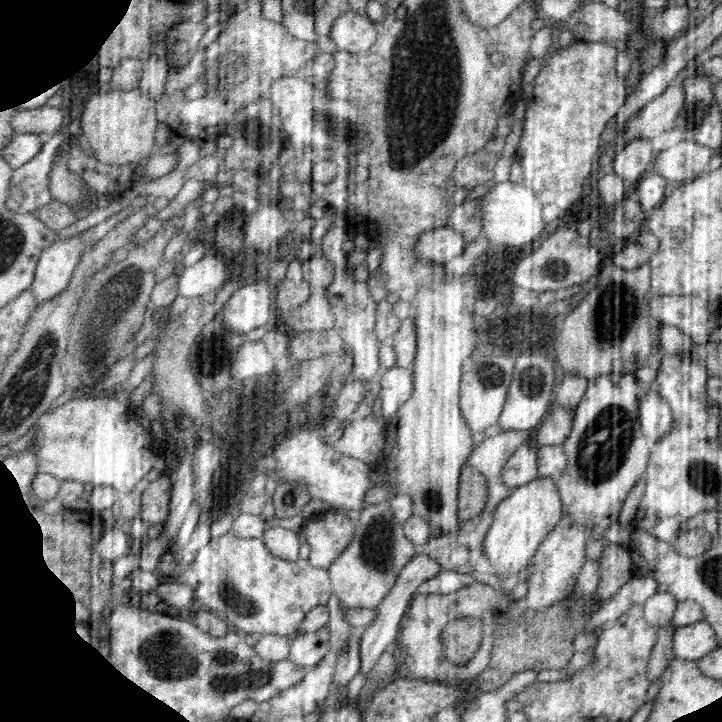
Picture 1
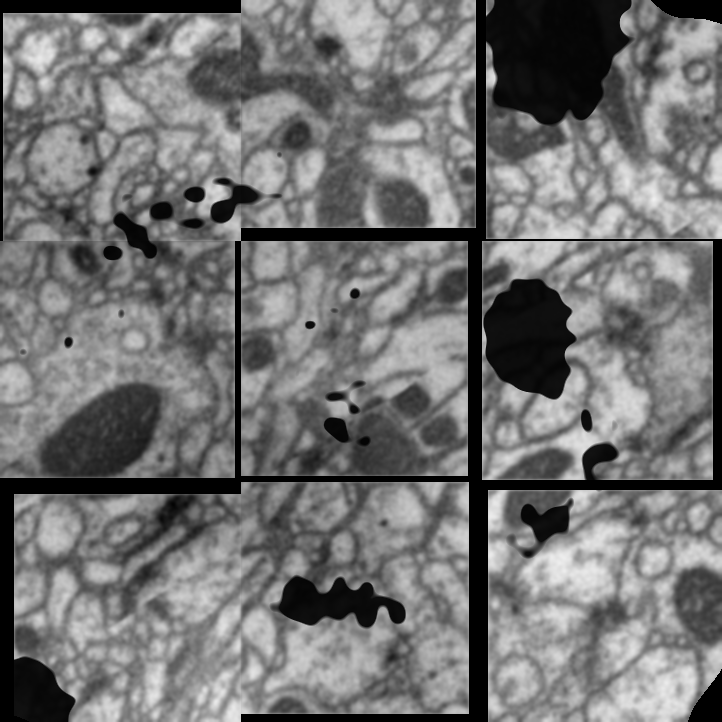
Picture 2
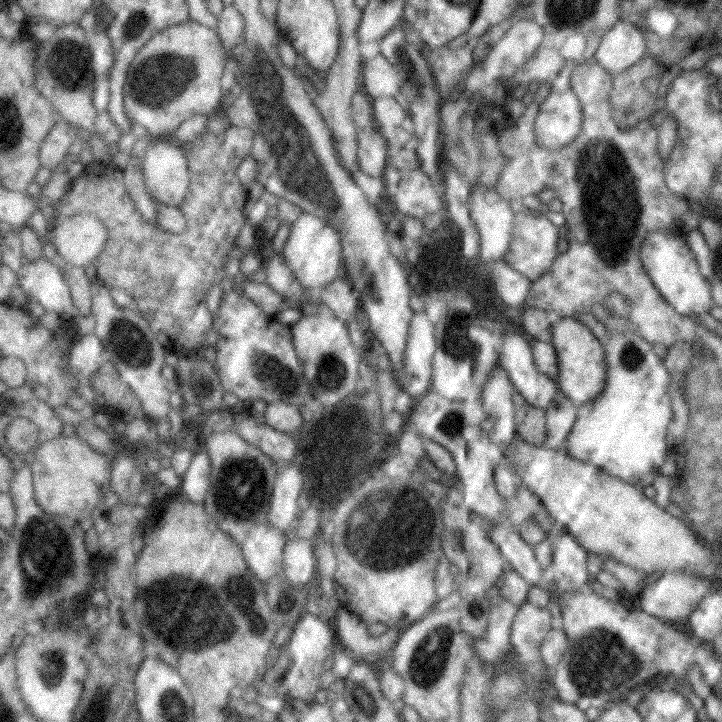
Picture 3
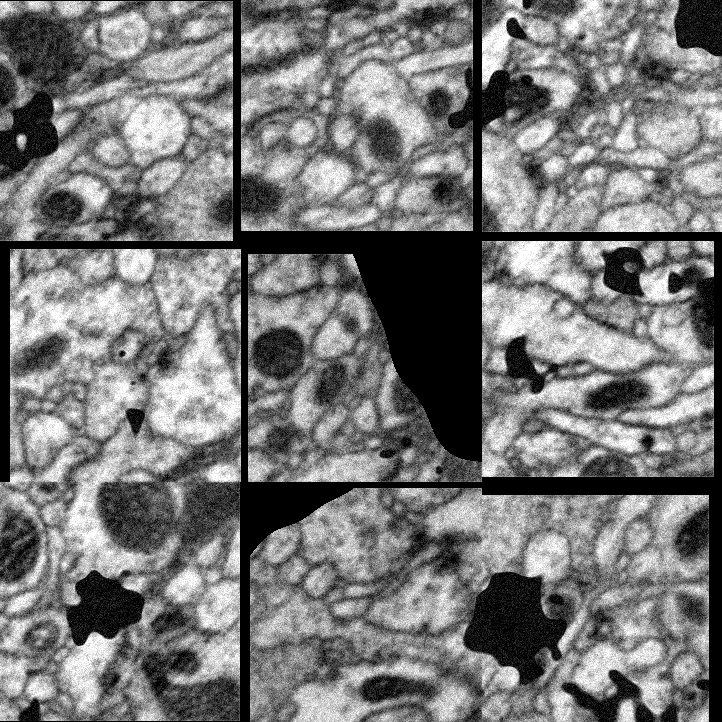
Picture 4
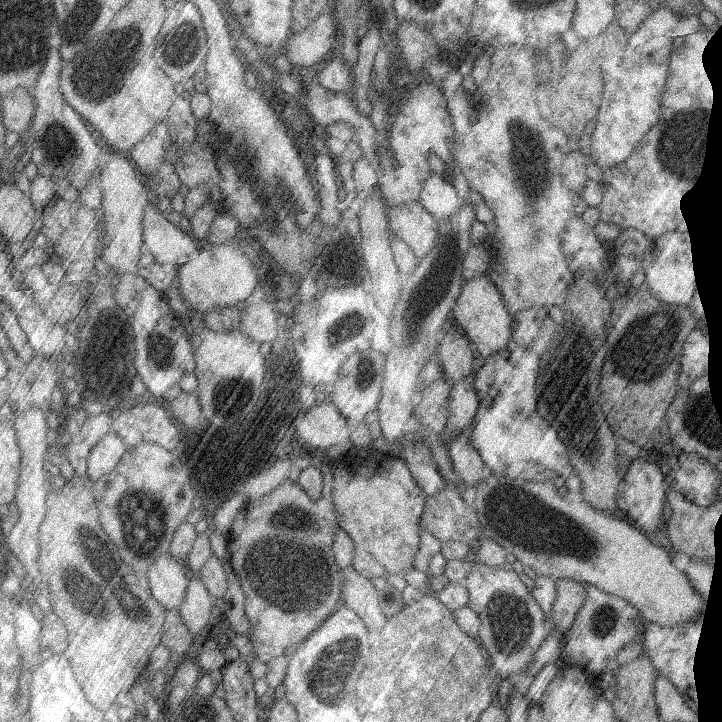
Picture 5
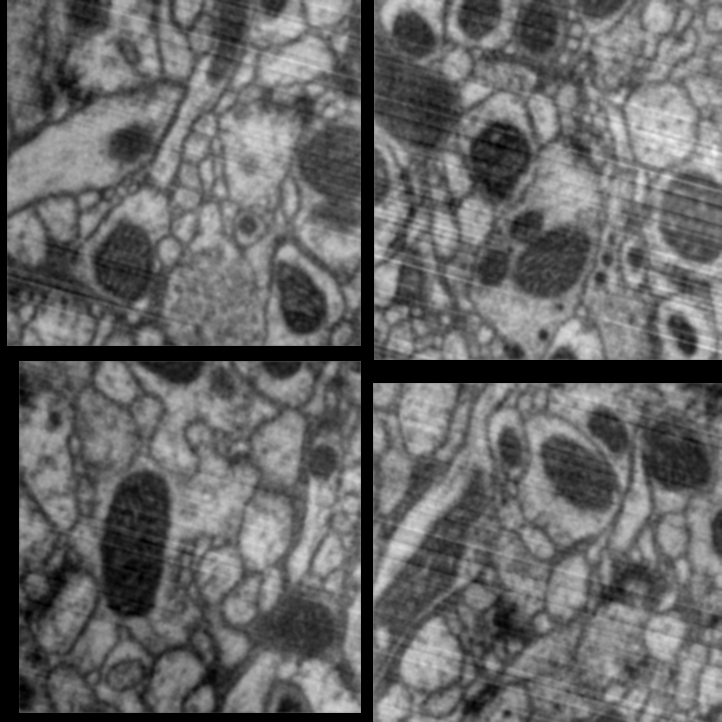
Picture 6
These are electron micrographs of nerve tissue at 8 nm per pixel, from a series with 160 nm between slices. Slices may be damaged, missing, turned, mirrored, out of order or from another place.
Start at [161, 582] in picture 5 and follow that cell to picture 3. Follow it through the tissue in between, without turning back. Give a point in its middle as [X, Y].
[263, 548]

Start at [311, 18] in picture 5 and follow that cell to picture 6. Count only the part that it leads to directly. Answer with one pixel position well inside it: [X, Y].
[383, 392]

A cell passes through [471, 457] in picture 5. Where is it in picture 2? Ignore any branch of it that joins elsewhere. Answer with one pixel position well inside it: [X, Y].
[514, 395]

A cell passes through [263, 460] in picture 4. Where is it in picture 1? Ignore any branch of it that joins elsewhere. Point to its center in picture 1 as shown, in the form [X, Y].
[684, 161]

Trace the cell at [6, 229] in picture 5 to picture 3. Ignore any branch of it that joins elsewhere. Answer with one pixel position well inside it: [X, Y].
[80, 238]

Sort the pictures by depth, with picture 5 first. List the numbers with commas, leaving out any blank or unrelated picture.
5, 6, 3, 4, 2, 1

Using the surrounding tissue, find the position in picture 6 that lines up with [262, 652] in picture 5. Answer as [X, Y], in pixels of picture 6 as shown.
[379, 301]

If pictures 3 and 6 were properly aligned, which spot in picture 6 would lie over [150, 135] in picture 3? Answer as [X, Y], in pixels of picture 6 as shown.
[584, 531]

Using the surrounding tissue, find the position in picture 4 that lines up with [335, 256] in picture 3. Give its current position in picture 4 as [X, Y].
[135, 134]

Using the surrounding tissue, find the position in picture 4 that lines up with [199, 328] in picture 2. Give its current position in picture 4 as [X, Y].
[602, 7]

